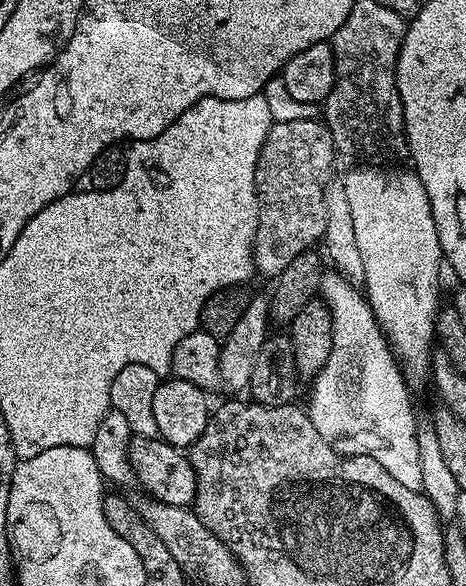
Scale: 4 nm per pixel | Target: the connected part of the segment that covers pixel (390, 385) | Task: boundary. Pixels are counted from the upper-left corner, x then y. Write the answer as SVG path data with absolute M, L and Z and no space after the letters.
M339 279L338 284L323 283L320 289L321 299L326 301L332 314L332 354L328 354L328 362L313 377L314 393L308 403L308 415L312 418L312 426L320 430L320 438L332 446L343 456L371 456L400 482L400 486L408 486L408 490L422 492L420 478L420 446L418 433L420 424L414 421L414 406L410 402L408 382L400 369L399 361L391 351L373 310L361 287L349 280Z

